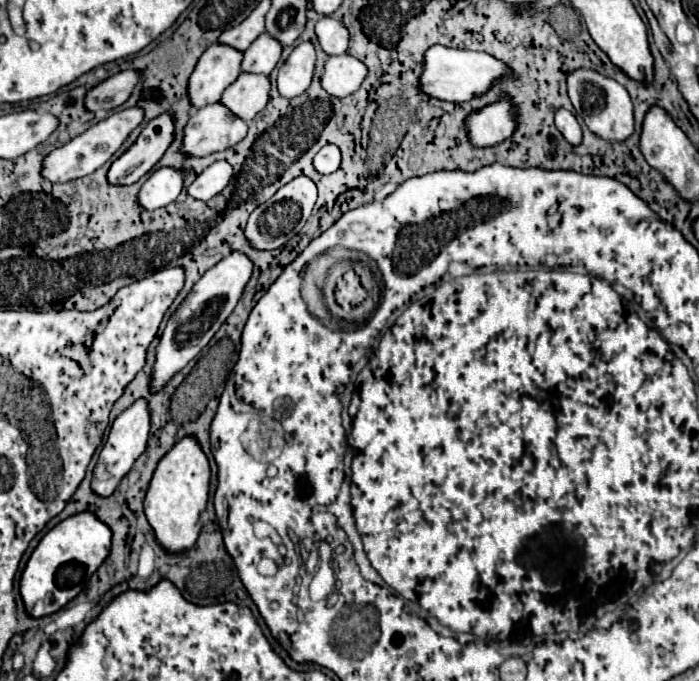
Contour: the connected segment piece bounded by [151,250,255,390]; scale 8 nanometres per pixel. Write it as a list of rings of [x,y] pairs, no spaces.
[[[235,250],[201,276],[201,280],[193,286],[189,296],[181,302],[177,312],[167,322],[167,328],[157,348],[157,358],[151,374],[151,390],[161,390],[181,368],[185,368],[195,356],[199,356],[199,352],[211,342],[215,332],[221,328],[221,324],[237,306],[243,288],[247,286],[253,274],[253,266],[255,266],[253,260],[249,260],[243,252]]]

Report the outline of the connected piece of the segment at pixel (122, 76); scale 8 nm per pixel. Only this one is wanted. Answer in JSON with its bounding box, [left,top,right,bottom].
[85,70,143,110]

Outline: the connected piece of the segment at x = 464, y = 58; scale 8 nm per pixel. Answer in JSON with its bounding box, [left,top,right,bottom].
[421,46,515,102]

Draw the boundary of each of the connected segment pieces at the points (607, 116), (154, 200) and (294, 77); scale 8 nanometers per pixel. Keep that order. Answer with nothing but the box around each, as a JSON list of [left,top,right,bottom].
[[567,70,635,142],[139,168,187,210],[277,42,317,98]]

